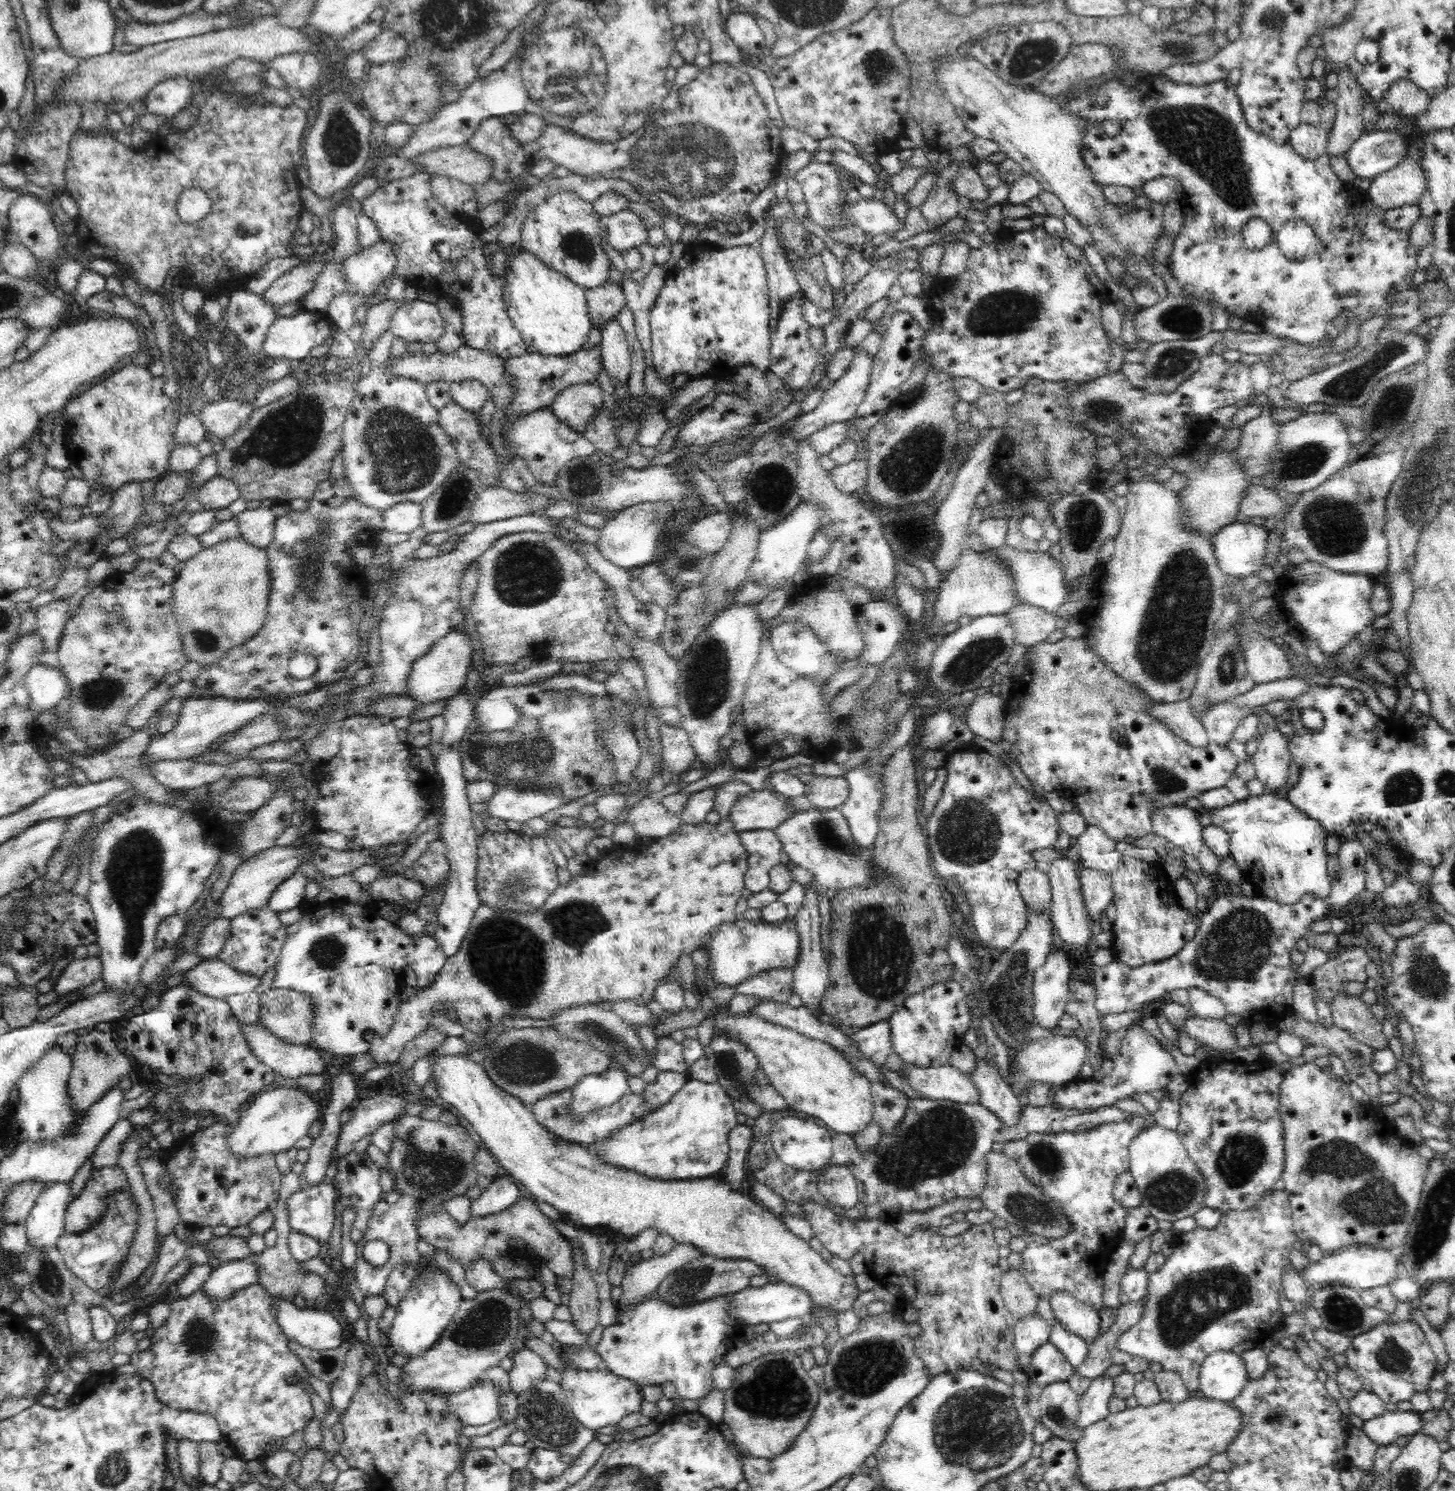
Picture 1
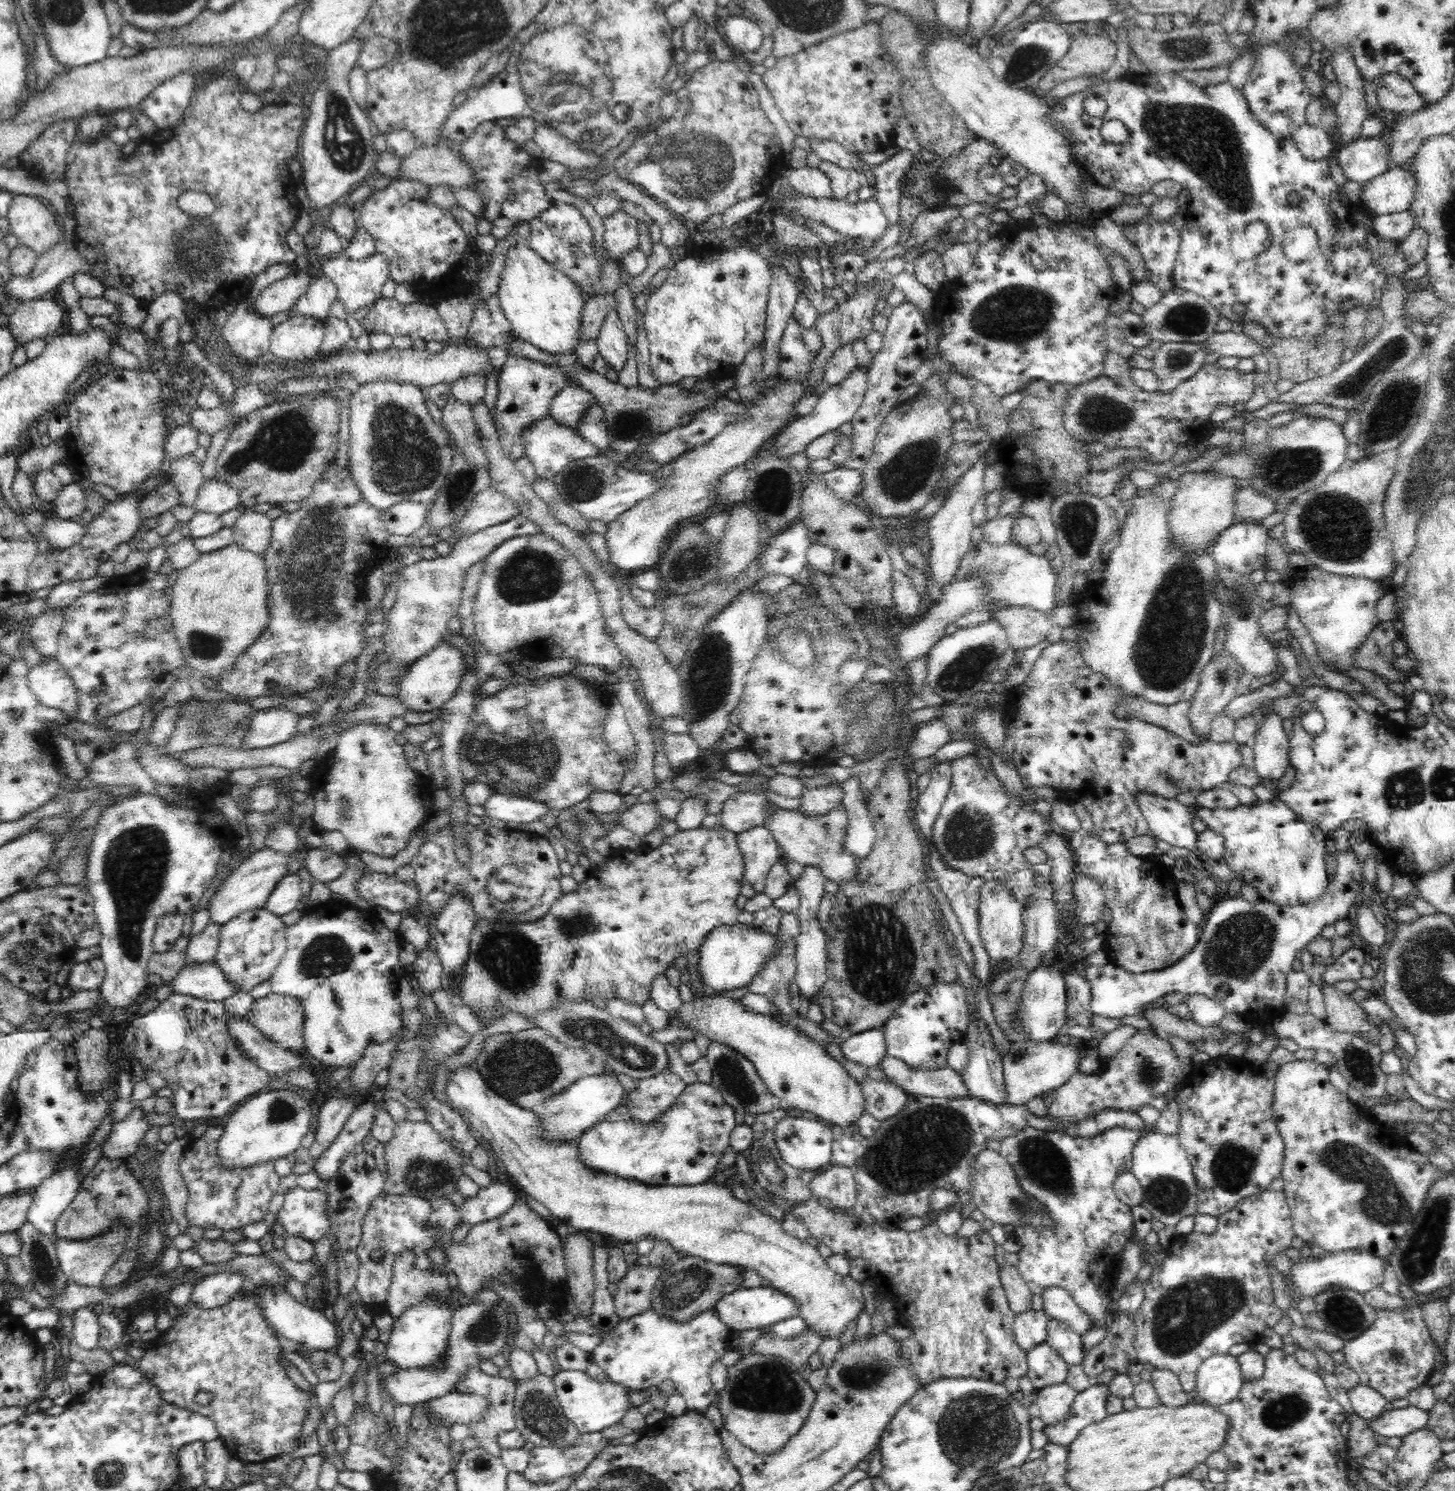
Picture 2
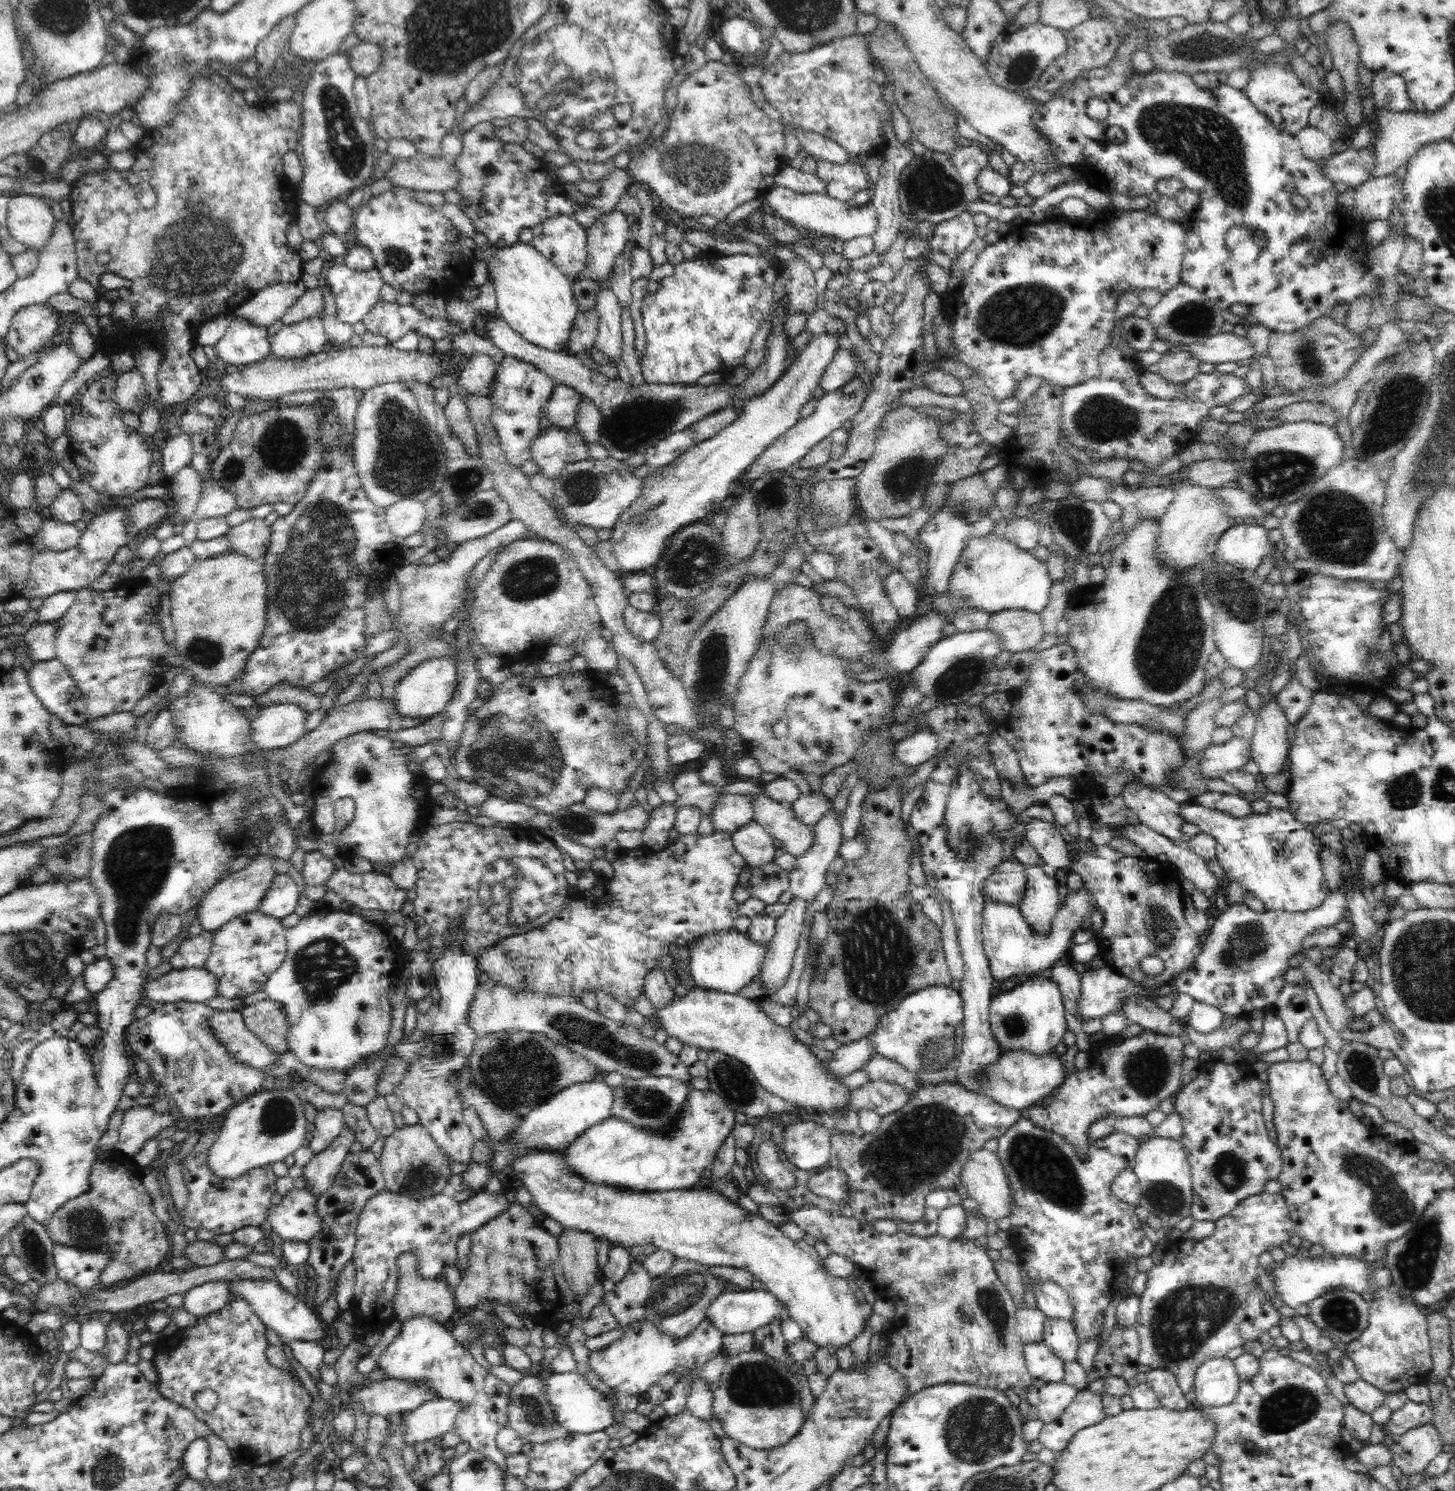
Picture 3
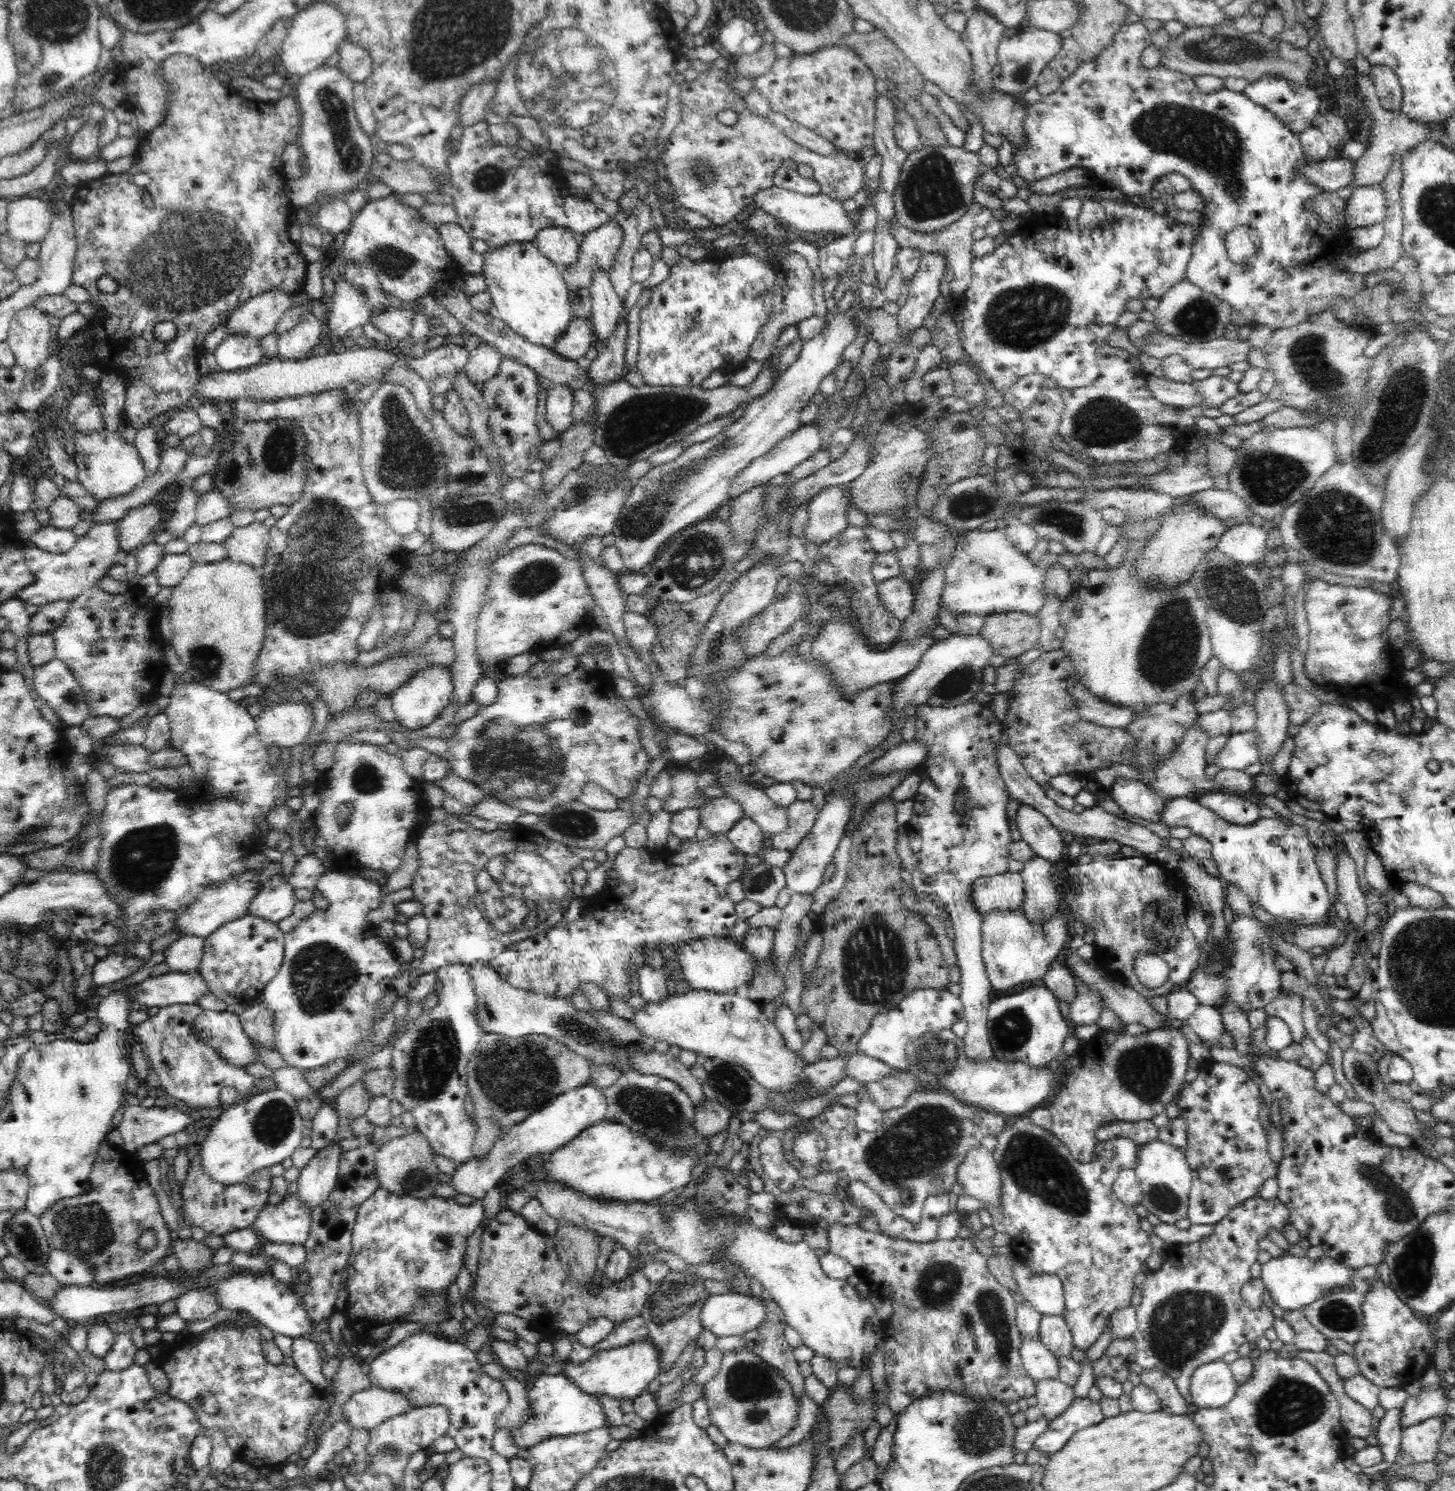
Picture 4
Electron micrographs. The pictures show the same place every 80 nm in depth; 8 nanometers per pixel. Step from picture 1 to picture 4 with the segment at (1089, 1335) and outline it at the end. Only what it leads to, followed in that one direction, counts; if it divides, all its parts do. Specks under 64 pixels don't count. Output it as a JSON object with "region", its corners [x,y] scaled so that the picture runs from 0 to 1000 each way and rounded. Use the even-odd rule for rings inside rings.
{"region":[[[697,844],[696,856],[704,873],[712,877],[717,883],[732,883],[731,861],[725,854],[711,854],[707,849]]]}

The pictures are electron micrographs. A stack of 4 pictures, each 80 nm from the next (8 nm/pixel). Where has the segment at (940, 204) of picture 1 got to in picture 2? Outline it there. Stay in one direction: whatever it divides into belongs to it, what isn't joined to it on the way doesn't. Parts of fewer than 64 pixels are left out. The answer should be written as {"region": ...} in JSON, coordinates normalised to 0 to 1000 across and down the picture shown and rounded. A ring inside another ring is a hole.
{"region":[[[642,140],[642,141],[634,141],[626,153],[625,160],[621,164],[623,168],[631,166],[638,161],[642,160],[646,154],[660,143],[659,140]]]}

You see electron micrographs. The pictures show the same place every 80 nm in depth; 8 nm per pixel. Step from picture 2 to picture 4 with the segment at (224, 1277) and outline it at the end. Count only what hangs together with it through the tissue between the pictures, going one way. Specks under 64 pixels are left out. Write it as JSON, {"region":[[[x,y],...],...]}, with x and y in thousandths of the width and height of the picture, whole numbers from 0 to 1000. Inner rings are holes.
{"region":[[[132,865],[121,872],[121,881],[128,887],[142,885],[151,879],[150,869],[147,865]]]}

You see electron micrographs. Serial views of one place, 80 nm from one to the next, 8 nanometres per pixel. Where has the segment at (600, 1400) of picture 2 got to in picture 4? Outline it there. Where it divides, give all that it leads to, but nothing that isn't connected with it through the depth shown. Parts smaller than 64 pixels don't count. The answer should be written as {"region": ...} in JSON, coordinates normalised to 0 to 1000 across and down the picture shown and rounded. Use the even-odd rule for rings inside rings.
{"region":[[[371,922],[369,924],[362,924],[362,928],[363,928],[363,939],[366,942],[366,948],[363,950],[360,956],[351,958],[356,973],[366,971],[378,964],[400,962],[418,956],[411,937],[400,933],[392,924],[385,922]]]}

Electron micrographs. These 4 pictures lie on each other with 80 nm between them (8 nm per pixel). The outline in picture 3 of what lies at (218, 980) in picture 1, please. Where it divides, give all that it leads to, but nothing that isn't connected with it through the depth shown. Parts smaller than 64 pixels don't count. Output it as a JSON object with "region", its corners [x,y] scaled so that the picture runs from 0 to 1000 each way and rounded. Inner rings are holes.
{"region":[[[142,649],[118,650],[111,656],[99,660],[98,668],[100,672],[115,673],[121,671],[139,672],[151,669],[150,655]]]}

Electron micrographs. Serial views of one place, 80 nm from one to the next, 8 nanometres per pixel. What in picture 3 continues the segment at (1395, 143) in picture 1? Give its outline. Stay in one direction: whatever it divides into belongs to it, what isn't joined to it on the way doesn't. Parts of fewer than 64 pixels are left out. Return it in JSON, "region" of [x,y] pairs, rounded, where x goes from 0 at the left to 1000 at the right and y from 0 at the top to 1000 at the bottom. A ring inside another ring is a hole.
{"region":[[[942,97],[935,101],[920,98],[914,106],[909,108],[909,115],[915,123],[924,122],[931,126],[941,120],[944,107],[946,104]]]}

